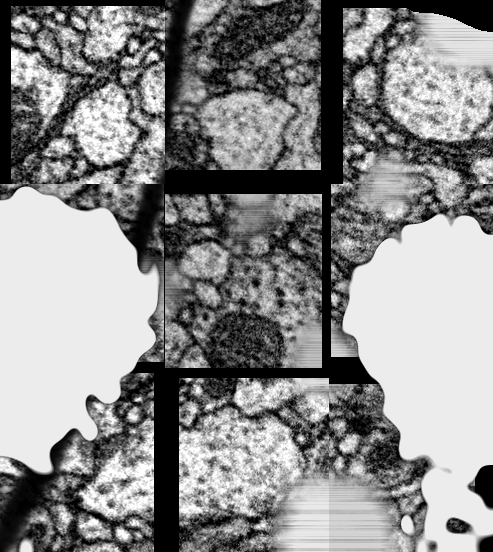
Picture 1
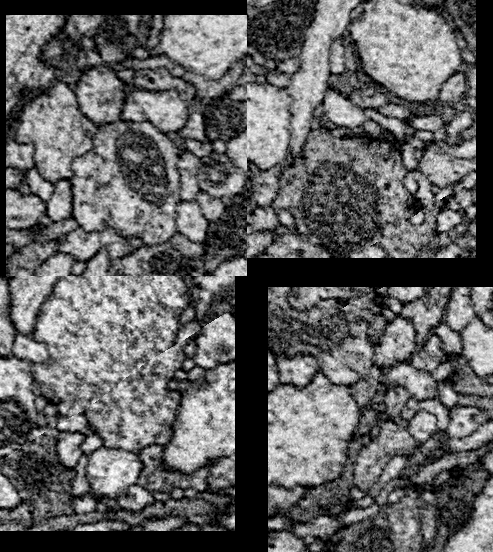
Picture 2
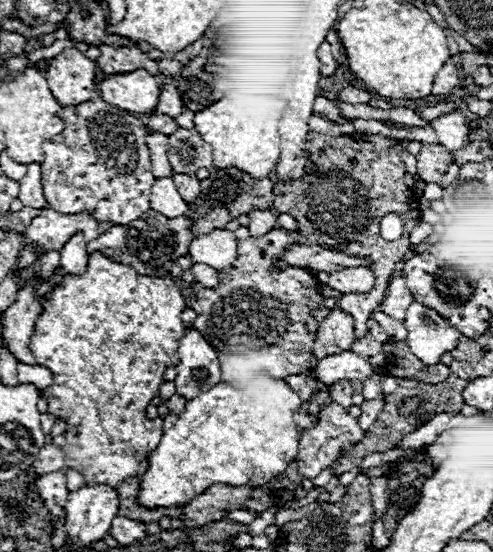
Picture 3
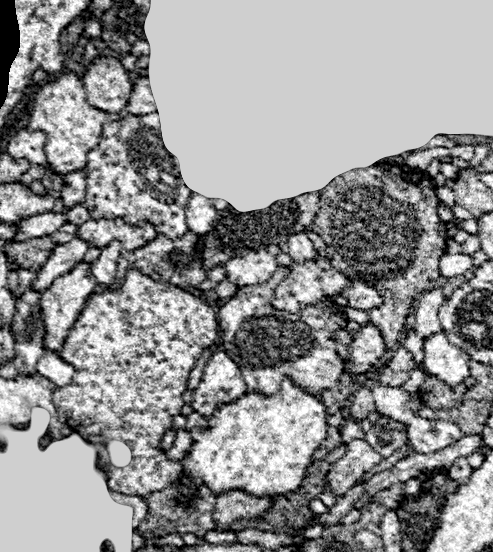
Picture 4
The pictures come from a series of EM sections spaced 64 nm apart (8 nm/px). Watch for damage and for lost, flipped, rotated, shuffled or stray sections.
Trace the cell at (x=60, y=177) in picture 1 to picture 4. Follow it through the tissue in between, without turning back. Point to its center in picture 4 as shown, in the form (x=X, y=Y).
(x=7, y=170)

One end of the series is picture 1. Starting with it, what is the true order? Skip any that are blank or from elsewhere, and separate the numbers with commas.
1, 3, 2, 4

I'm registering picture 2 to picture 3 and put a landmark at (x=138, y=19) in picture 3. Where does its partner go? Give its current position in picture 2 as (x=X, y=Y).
(x=174, y=43)

